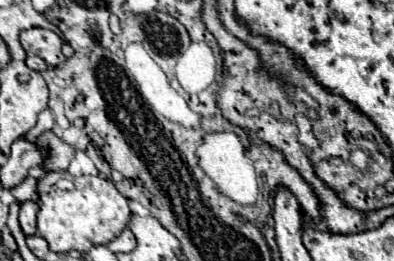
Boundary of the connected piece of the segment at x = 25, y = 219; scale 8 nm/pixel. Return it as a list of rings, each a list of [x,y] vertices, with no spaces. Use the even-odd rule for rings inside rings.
[[[26,201],[20,205],[20,229],[24,235],[36,235],[36,213],[38,205],[34,201]]]

